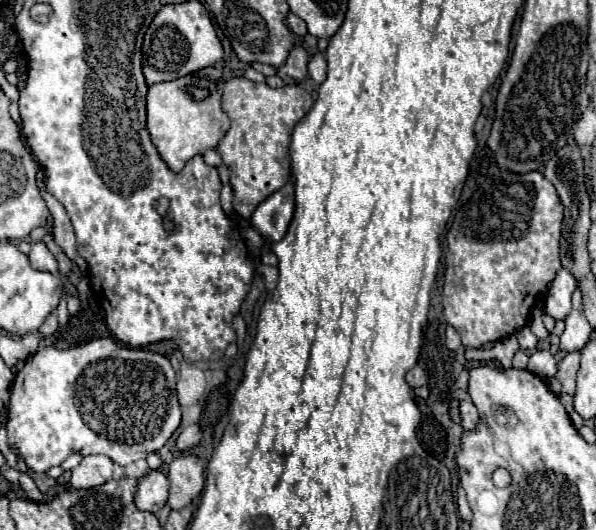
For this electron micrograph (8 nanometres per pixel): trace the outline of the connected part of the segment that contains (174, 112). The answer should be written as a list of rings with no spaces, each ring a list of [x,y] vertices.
[[[215,66],[201,68],[173,82],[159,82],[147,90],[147,130],[161,160],[179,172],[185,162],[197,154],[215,148],[227,134],[229,118],[221,108],[223,76]]]

